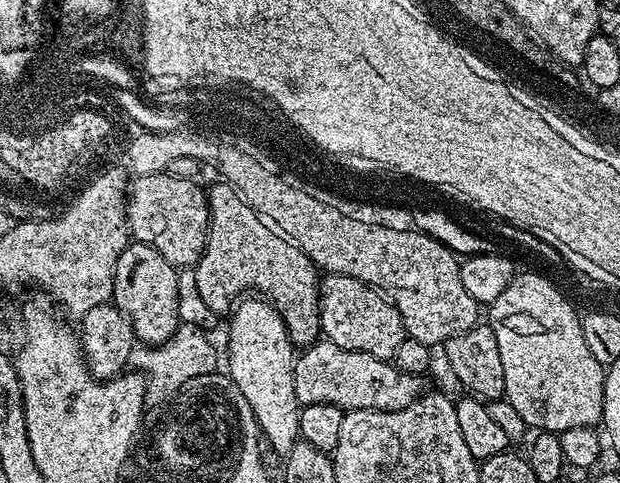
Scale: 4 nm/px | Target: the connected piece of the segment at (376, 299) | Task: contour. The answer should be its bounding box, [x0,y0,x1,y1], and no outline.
[318,275,407,362]

